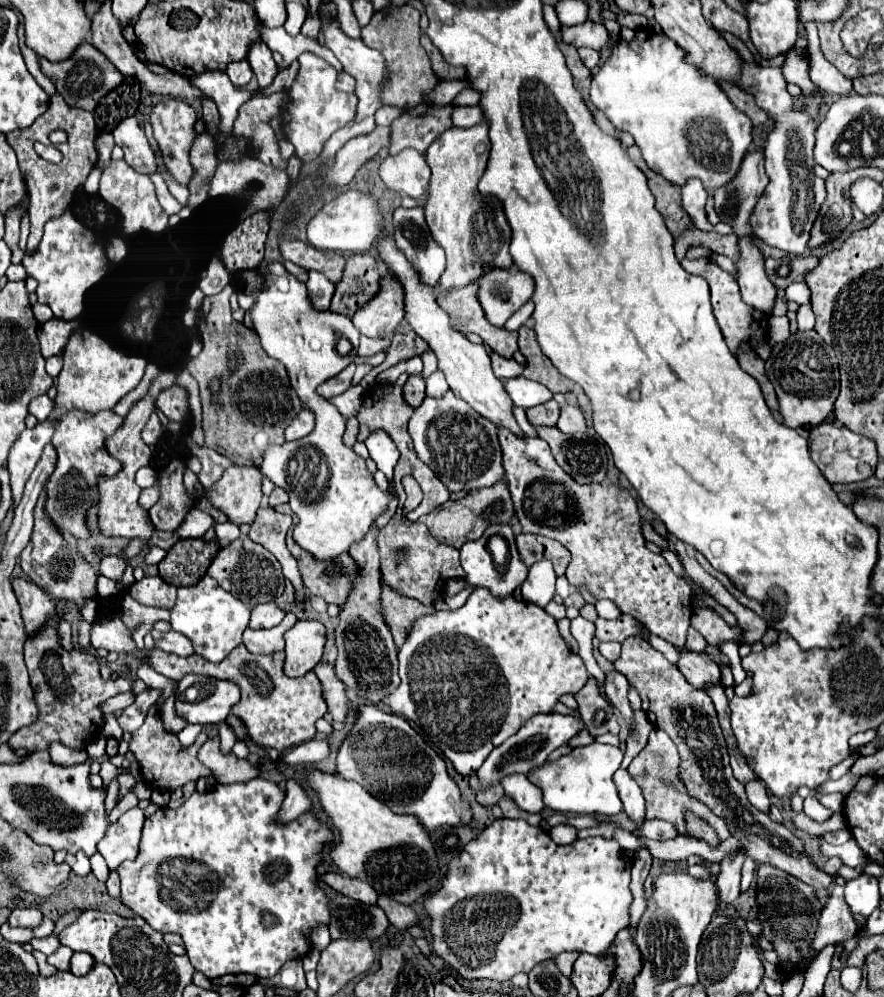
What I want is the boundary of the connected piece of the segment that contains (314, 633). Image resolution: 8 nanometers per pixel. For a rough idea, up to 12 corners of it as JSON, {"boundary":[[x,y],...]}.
{"boundary":[[299,620],[283,634],[283,672],[303,676],[317,666],[325,626]]}

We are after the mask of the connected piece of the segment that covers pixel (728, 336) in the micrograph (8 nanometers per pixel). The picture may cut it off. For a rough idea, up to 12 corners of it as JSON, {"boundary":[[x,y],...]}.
{"boundary":[[709,258],[681,260],[709,282],[729,350],[749,344],[767,360],[767,316],[741,300],[737,282]]}

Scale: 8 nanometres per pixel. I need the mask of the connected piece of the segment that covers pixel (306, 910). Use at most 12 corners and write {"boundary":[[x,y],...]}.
{"boundary":[[215,784],[145,818],[121,902],[207,978],[329,924],[331,830]]}

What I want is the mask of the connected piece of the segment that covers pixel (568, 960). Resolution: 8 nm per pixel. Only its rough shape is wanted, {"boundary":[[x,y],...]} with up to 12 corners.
{"boundary":[[559,954],[555,958],[559,970],[570,977],[573,962],[579,954]]}

